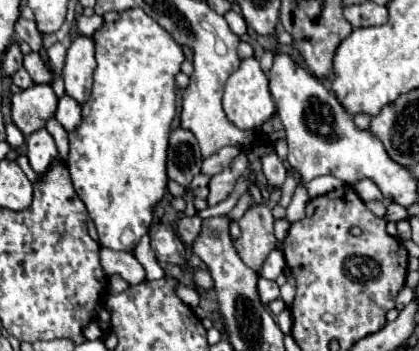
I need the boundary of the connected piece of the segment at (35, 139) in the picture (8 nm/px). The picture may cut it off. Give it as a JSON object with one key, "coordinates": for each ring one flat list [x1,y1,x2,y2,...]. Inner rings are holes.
{"coordinates":[[39,129,27,139,27,157,31,169,37,175,43,175,47,167,53,163,53,159,57,157,57,147,47,129]]}

